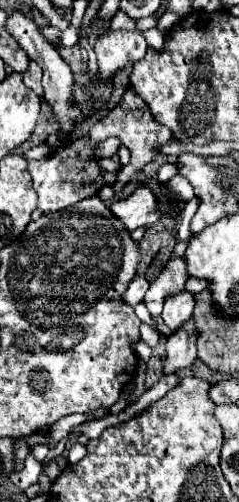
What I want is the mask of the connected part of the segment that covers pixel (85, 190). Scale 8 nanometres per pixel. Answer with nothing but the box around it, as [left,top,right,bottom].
[29,137,123,213]

